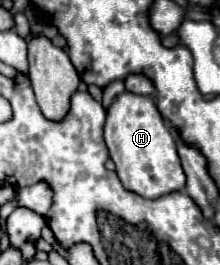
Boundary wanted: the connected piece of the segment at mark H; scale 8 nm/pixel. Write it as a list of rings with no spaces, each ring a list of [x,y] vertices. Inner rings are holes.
[[[126,90],[118,94],[106,112],[104,142],[112,162],[116,164],[120,182],[128,190],[144,198],[158,198],[184,188],[186,174],[176,152],[174,136],[150,96],[138,96]]]

